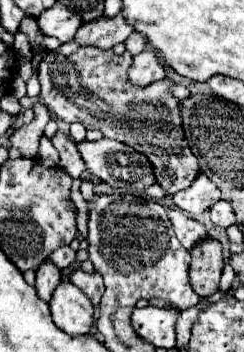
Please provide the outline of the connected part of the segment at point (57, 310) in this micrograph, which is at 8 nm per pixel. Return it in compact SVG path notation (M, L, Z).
M61 282L55 288L49 306L57 328L69 332L69 336L89 334L95 322L95 308L77 286L73 286L71 282Z

